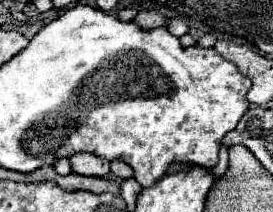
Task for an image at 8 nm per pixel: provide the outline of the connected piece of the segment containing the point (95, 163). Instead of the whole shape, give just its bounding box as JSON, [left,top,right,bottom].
[69,153,109,177]

